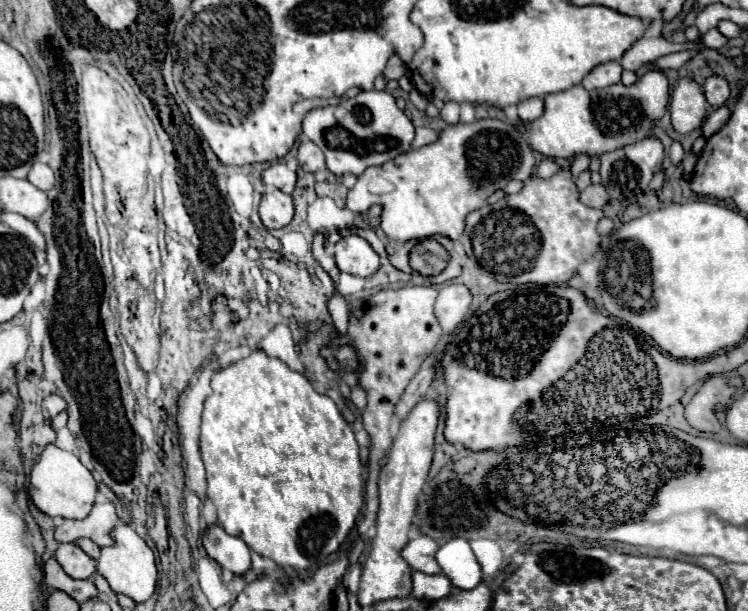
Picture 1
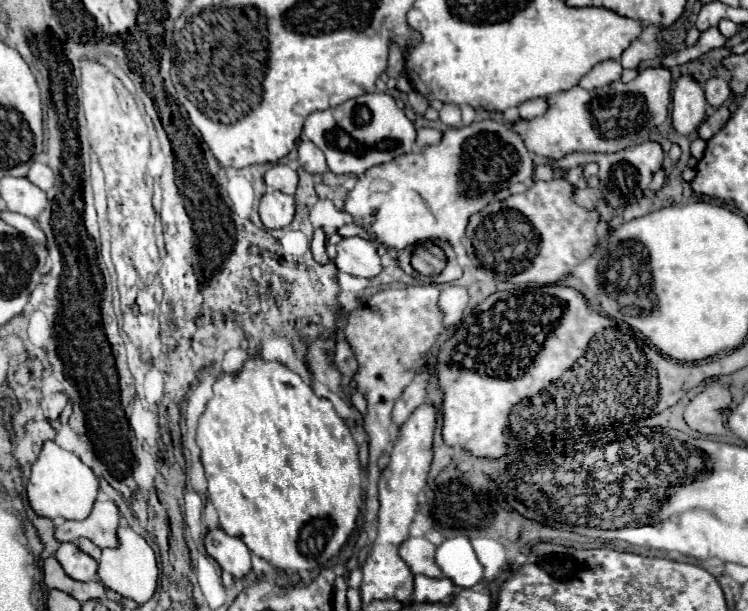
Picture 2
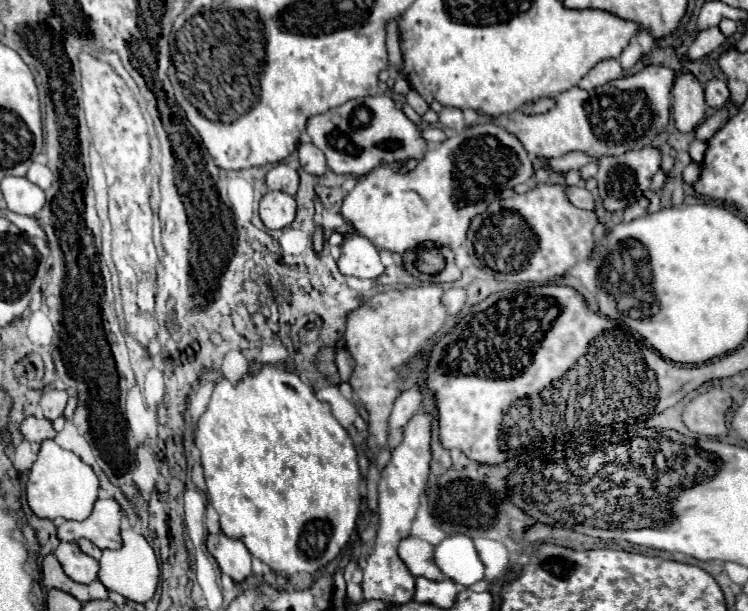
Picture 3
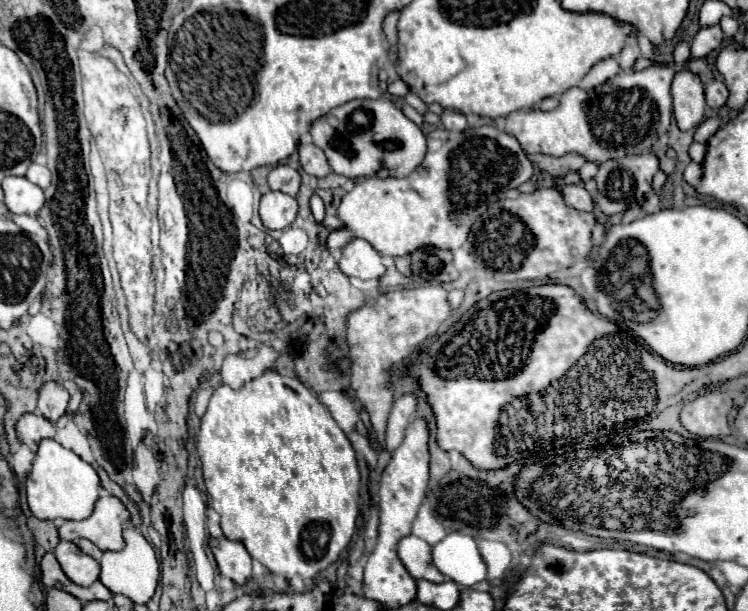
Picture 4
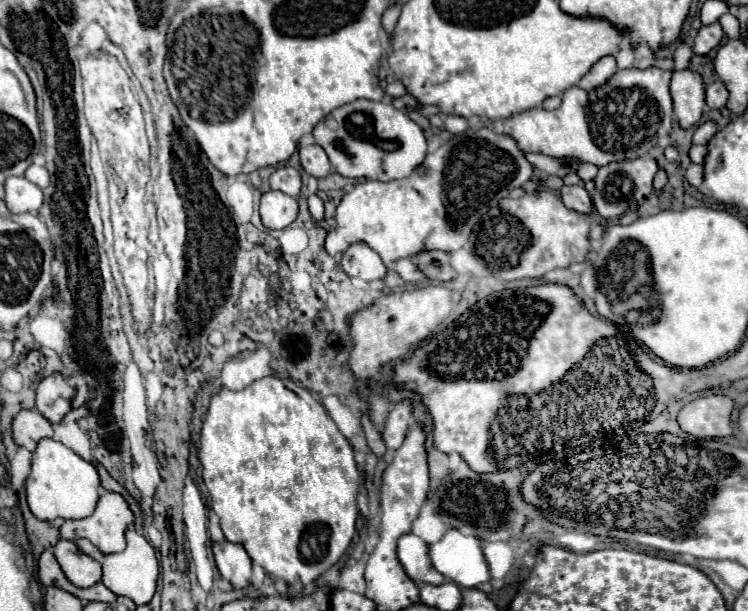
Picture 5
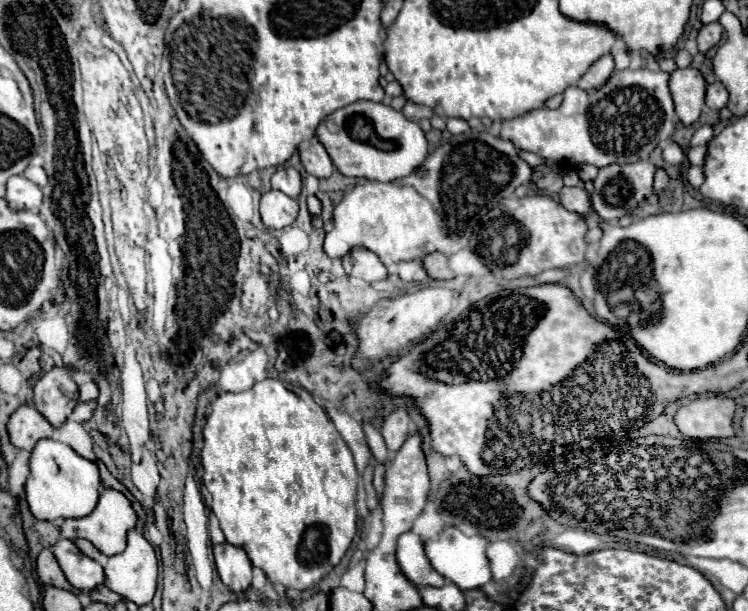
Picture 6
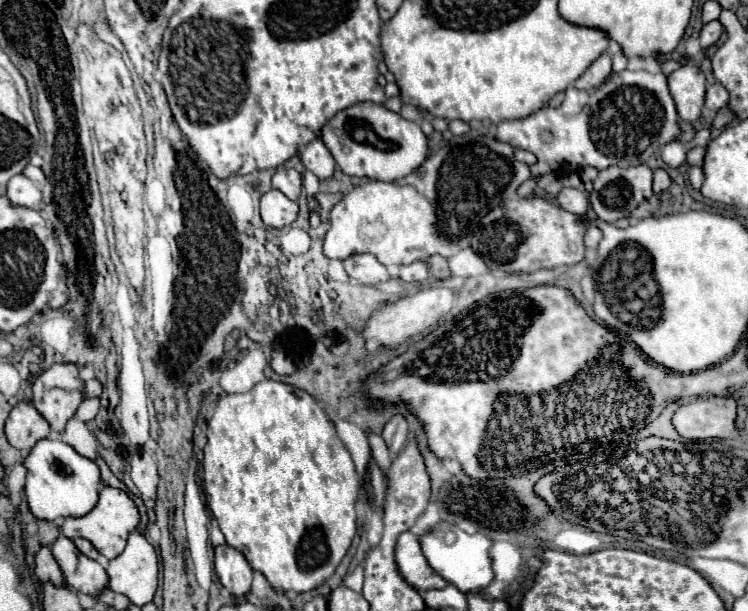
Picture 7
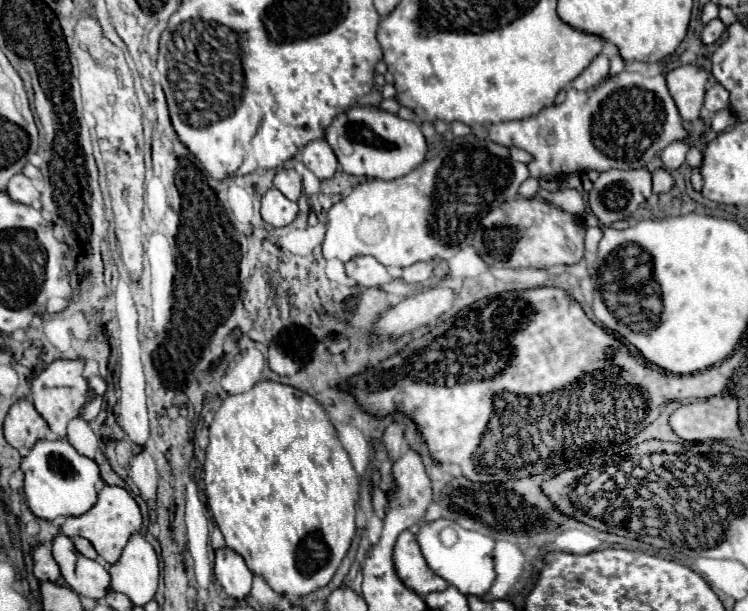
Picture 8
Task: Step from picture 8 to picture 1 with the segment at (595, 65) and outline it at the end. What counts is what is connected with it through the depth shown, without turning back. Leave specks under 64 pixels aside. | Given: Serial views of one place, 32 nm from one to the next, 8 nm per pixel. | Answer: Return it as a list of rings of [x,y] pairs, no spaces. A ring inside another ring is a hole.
[[[606,62],[596,66],[584,80],[582,86],[586,90],[596,90],[596,88],[608,88],[608,84],[618,84],[620,82],[620,64],[618,62]]]

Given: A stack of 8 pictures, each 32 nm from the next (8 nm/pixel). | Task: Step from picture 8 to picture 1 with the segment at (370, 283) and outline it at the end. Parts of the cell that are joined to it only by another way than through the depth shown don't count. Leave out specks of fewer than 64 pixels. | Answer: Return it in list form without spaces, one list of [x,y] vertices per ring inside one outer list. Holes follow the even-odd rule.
[[[358,234],[344,236],[340,238],[340,242],[336,242],[334,260],[342,272],[362,278],[372,276],[380,268],[380,256]]]

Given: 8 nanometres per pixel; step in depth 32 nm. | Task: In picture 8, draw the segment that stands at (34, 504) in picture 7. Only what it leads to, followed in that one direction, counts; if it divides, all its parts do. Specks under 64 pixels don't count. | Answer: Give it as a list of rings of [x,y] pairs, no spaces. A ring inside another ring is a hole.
[[[38,440],[28,456],[22,458],[24,494],[36,518],[54,520],[56,516],[82,516],[96,504],[96,484],[100,480],[98,464],[80,456],[66,440]]]

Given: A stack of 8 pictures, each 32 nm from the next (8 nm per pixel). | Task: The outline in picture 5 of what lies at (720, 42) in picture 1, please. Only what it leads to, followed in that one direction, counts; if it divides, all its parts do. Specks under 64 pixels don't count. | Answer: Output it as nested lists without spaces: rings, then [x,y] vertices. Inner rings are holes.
[[[710,24],[710,26],[702,26],[694,38],[694,54],[704,56],[708,54],[712,48],[718,48],[722,40],[722,26],[720,24]]]

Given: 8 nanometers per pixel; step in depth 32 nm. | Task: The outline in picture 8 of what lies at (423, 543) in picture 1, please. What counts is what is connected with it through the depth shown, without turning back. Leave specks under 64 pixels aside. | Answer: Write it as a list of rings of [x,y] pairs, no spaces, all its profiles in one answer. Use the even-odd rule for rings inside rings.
[[[402,532],[396,540],[394,546],[394,566],[400,576],[400,580],[412,588],[416,594],[428,594],[428,592],[438,592],[448,586],[448,582],[440,576],[436,576],[418,546],[418,540],[412,532]]]

